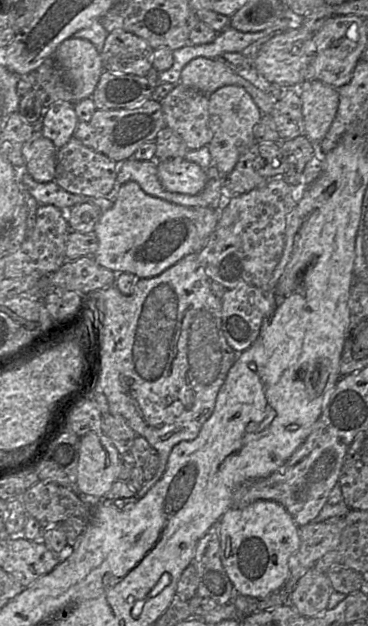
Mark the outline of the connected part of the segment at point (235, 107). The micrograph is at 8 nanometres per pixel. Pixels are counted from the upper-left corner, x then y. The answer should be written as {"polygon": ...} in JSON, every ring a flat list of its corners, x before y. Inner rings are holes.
{"polygon":[[225,85,208,95,209,126,211,141,208,144,212,163,225,178,234,169,240,155,252,148,256,148,254,127,261,120,263,114,249,93,238,85]]}

